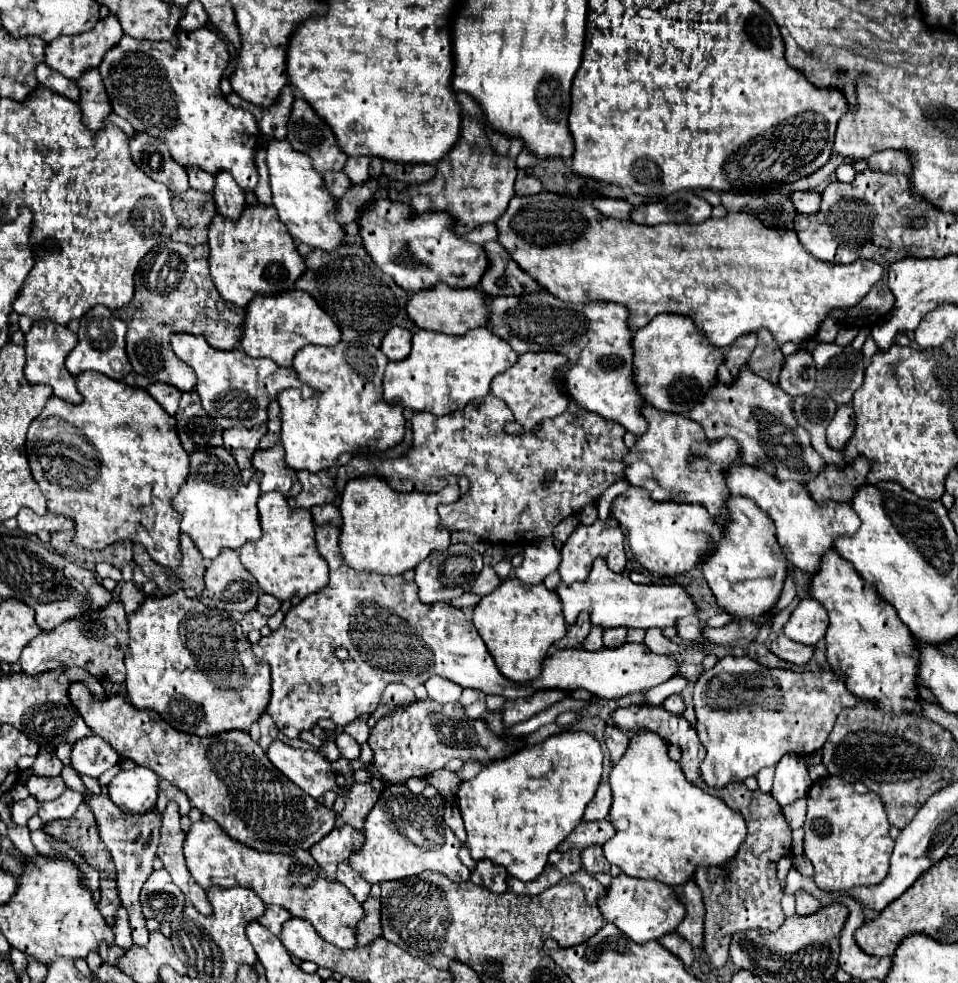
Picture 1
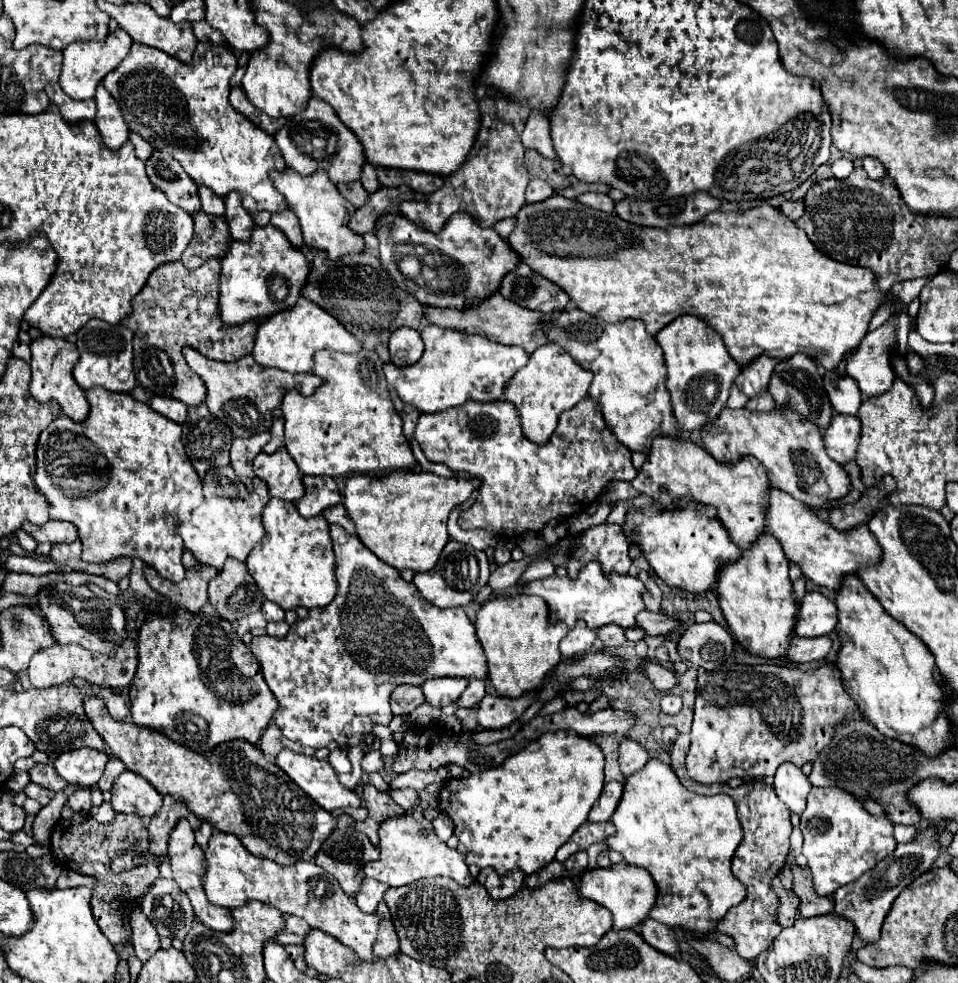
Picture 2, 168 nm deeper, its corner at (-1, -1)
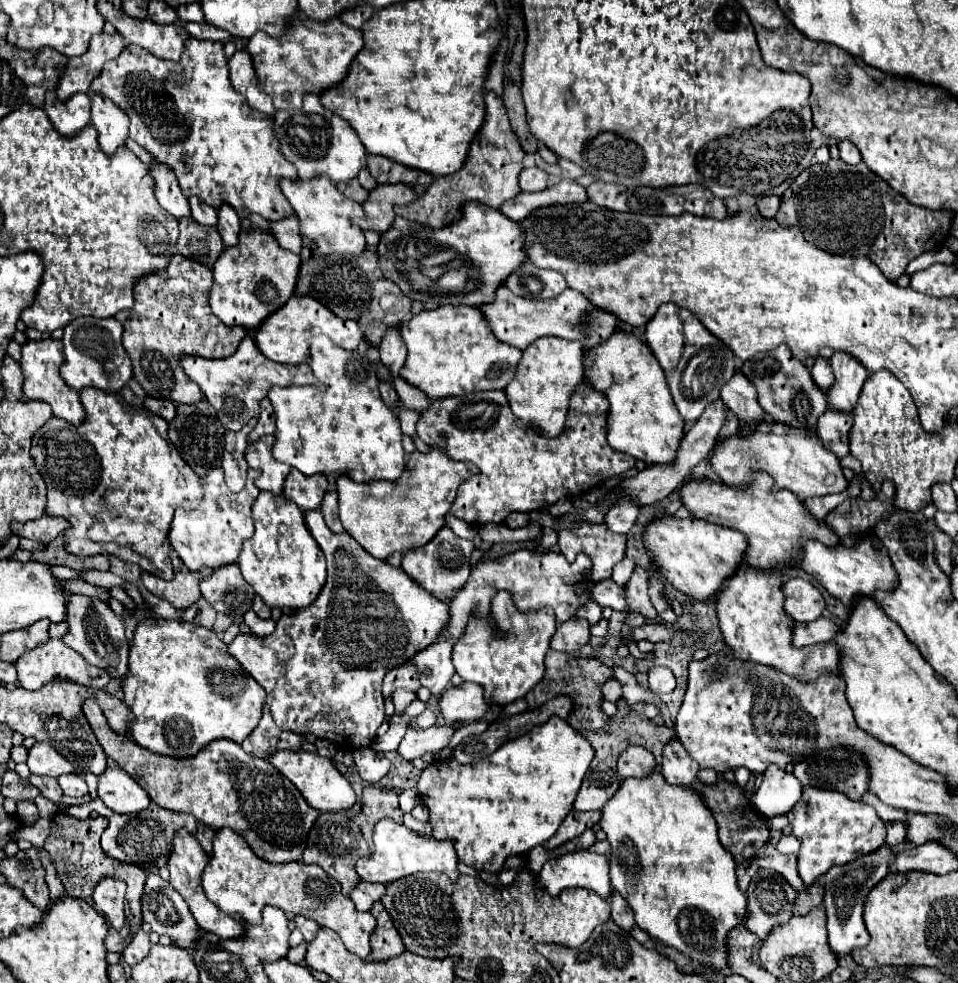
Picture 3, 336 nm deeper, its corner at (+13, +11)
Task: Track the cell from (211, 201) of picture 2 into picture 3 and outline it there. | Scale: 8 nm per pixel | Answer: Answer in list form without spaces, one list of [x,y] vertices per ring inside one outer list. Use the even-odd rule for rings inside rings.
[[[188,199],[188,203],[190,203],[190,209],[192,209],[192,219],[196,223],[216,227],[218,213],[214,211],[214,207],[206,207],[206,203],[202,203],[200,199]]]

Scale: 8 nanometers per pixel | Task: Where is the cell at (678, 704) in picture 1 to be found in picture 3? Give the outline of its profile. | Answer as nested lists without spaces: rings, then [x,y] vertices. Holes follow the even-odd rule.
[[[656,665],[647,673],[648,683],[650,683],[650,691],[656,695],[664,695],[664,693],[672,693],[676,687],[676,677],[668,667]]]

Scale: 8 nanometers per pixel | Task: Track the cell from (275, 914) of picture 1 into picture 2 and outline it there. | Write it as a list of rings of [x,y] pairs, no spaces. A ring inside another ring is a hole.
[[[284,915],[284,929],[276,935],[276,941],[280,945],[288,945],[288,943],[296,943],[300,945],[304,941],[304,933],[308,933],[310,927],[304,919],[294,917],[294,915]]]

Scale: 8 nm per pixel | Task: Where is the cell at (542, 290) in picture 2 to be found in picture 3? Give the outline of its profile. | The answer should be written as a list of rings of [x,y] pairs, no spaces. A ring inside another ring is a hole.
[[[530,261],[522,265],[518,271],[514,271],[514,275],[510,275],[510,279],[504,285],[514,295],[526,299],[542,299],[542,301],[554,299],[568,287],[560,273],[550,269],[540,269]]]

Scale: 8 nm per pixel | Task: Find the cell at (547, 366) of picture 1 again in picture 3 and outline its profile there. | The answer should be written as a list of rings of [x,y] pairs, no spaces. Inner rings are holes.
[[[538,339],[534,341],[522,355],[522,363],[514,379],[508,383],[506,397],[516,417],[526,419],[538,431],[556,437],[562,435],[566,429],[566,413],[570,407],[570,397],[580,383],[586,381],[584,375],[586,361],[584,361],[584,347],[578,341],[564,341],[564,339]]]

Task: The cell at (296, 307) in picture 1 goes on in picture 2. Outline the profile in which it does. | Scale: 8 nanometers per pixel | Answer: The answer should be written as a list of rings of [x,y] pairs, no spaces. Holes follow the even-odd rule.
[[[300,297],[296,307],[290,307],[288,311],[278,311],[276,315],[270,315],[268,319],[258,323],[252,355],[264,367],[276,367],[290,373],[308,373],[314,363],[312,355],[320,349],[356,353],[360,349],[360,343],[330,313],[320,309],[316,303]]]

